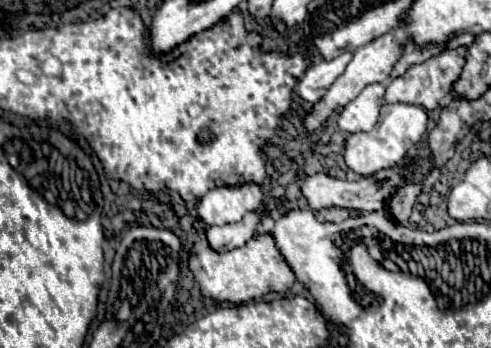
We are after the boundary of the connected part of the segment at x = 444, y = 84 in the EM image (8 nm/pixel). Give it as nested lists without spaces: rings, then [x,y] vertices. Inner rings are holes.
[[[456,48],[456,50],[444,50],[438,56],[432,56],[430,60],[412,66],[404,76],[398,76],[394,80],[390,80],[390,84],[386,86],[386,94],[384,100],[388,104],[396,104],[396,102],[404,102],[404,104],[420,104],[426,110],[434,110],[438,108],[440,100],[444,96],[450,94],[452,84],[458,80],[462,64],[466,58],[466,48]]]

